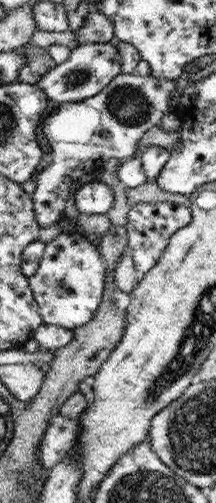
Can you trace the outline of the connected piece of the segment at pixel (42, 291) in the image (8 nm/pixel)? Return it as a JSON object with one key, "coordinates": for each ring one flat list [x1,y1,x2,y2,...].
{"coordinates":[[76,231,62,233,48,243,41,267,36,275,29,277,45,322,65,329,77,329,93,320,104,297,108,273,96,244,92,246,86,238,76,236]]}

